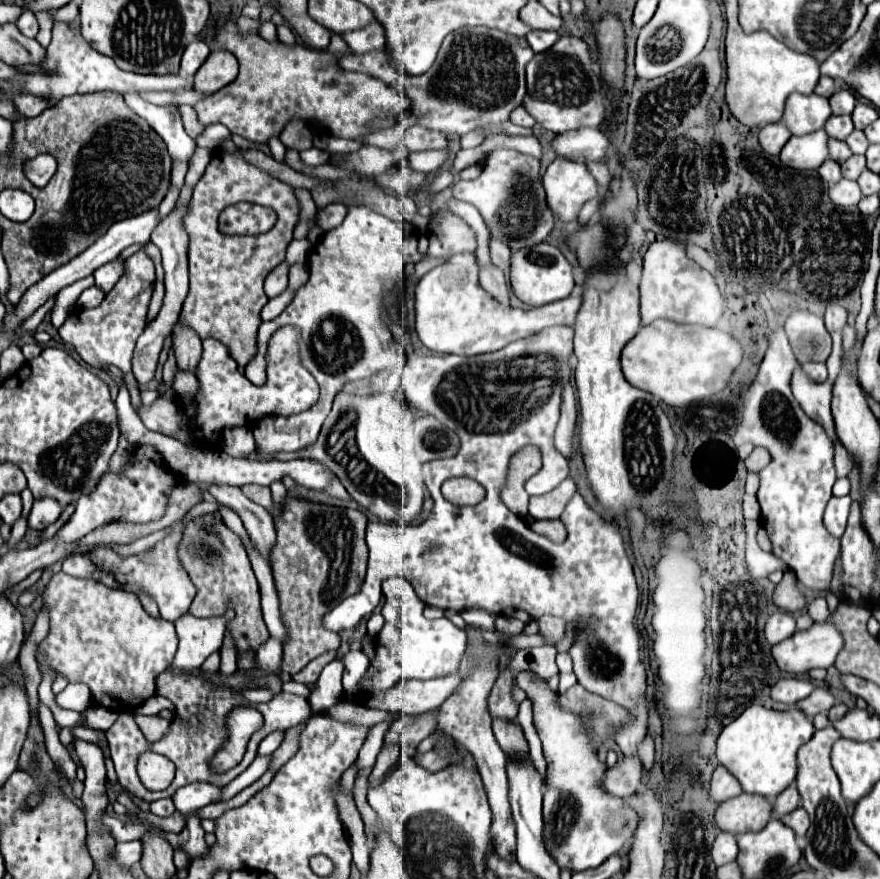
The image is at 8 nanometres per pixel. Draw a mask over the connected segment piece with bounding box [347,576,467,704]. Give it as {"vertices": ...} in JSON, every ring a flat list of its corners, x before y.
{"vertices":[[387,578,383,580,381,587,385,599,385,606,381,612,385,618,385,626,378,634,375,656,371,658,363,680,359,682,355,694,347,698,353,704,365,704,365,700,369,698,381,698,399,680,427,680,455,674,459,670,467,646,465,630,453,626,445,618,427,620,423,616,423,606,419,606,419,598,405,578]]}

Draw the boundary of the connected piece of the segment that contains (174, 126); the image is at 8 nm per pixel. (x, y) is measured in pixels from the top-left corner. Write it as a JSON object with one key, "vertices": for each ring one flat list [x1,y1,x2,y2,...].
{"vertices":[[125,96,125,104,143,118,167,144,169,156,173,160,191,162,191,156,195,154,195,140,183,130,181,116,177,114,177,106,155,106,141,96]]}

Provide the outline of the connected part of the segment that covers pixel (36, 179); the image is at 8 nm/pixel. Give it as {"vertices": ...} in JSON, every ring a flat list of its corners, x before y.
{"vertices":[[39,154,31,162,25,162,25,176,37,186,45,188,57,172,57,160,51,154]]}

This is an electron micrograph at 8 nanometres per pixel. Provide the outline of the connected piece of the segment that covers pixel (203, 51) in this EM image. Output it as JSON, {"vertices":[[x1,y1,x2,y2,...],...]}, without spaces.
{"vertices":[[193,40,187,48,185,48,185,54,183,54,183,60,181,60,181,72,187,74,187,76,193,76,201,64,205,62,205,58,209,56,209,46,201,40]]}

